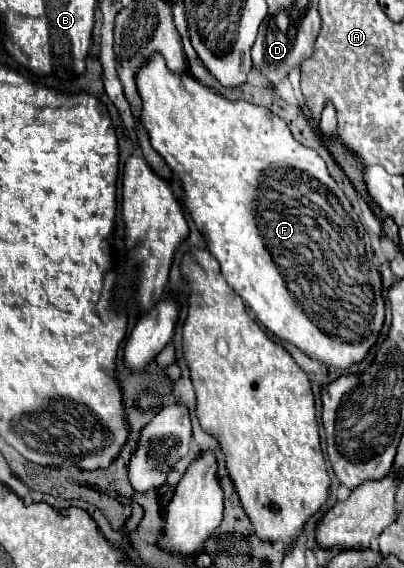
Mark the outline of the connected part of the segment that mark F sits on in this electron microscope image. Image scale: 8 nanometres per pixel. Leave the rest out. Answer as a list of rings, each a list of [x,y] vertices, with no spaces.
[[[155,52],[151,56],[151,60],[147,60],[147,64],[143,64],[135,72],[135,82],[137,82],[137,90],[139,90],[139,98],[141,98],[139,122],[147,130],[149,142],[155,148],[155,152],[159,156],[163,156],[163,160],[169,164],[173,174],[181,180],[183,204],[189,210],[197,230],[201,232],[209,252],[217,258],[217,262],[221,266],[221,274],[225,276],[225,280],[233,288],[233,292],[243,298],[243,302],[251,308],[251,312],[257,316],[257,320],[267,330],[271,330],[277,338],[295,344],[307,356],[317,358],[323,364],[335,366],[335,368],[347,368],[349,364],[361,362],[365,358],[367,350],[377,342],[377,336],[379,336],[379,330],[381,330],[383,318],[385,318],[385,304],[383,304],[383,296],[381,296],[381,276],[379,276],[379,268],[377,268],[377,262],[373,256],[369,236],[367,236],[365,228],[361,226],[357,214],[353,212],[351,202],[345,198],[345,194],[339,190],[337,182],[327,172],[323,158],[315,150],[299,144],[291,136],[289,126],[279,116],[269,112],[267,108],[255,106],[245,100],[235,100],[235,102],[227,100],[225,96],[221,96],[221,94],[213,92],[211,88],[207,88],[205,84],[201,84],[191,74],[169,70],[159,52]]]

